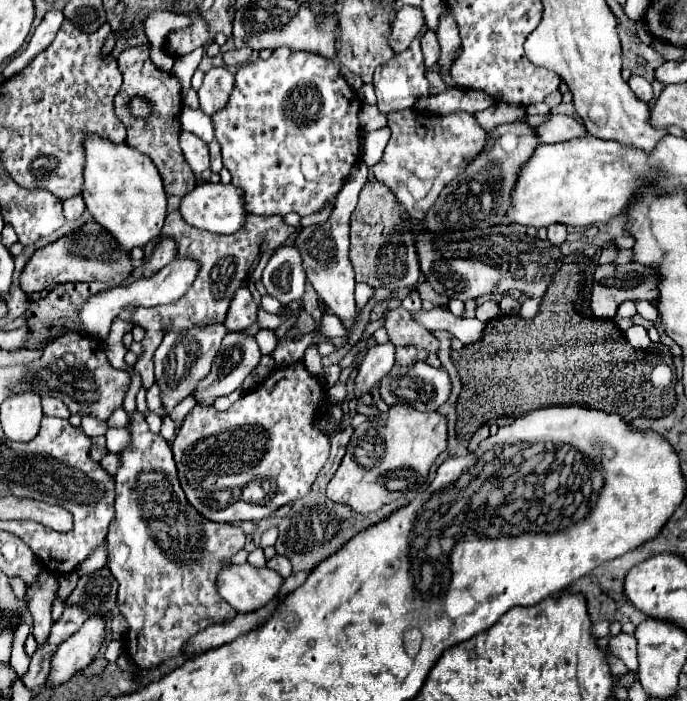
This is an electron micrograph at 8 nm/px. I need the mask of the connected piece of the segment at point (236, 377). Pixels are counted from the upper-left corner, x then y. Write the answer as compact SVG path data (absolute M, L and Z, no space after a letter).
M231 331L231 333L227 333L225 339L223 339L223 345L221 345L221 349L219 349L219 353L215 357L215 365L213 365L211 373L205 377L205 381L199 383L199 389L195 389L195 393L193 393L195 399L199 403L211 405L215 401L215 397L233 393L235 389L239 389L243 385L245 377L257 367L259 359L261 359L261 349L259 349L259 345L257 345L253 335L249 335L245 331Z

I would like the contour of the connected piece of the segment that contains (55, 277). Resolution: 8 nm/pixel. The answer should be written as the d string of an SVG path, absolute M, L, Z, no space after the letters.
M95 221L83 225L77 233L71 233L57 243L35 251L31 261L21 273L21 287L27 293L51 291L55 285L69 281L105 281L105 283L121 283L133 269L129 253L119 249L111 235L105 229L99 229Z

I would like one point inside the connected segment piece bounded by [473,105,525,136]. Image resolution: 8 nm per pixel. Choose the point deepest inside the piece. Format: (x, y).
(496, 115)

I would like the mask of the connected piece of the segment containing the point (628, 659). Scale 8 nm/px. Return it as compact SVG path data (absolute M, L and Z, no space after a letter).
M619 633L609 641L609 651L619 657L631 671L637 671L637 645L633 635Z

